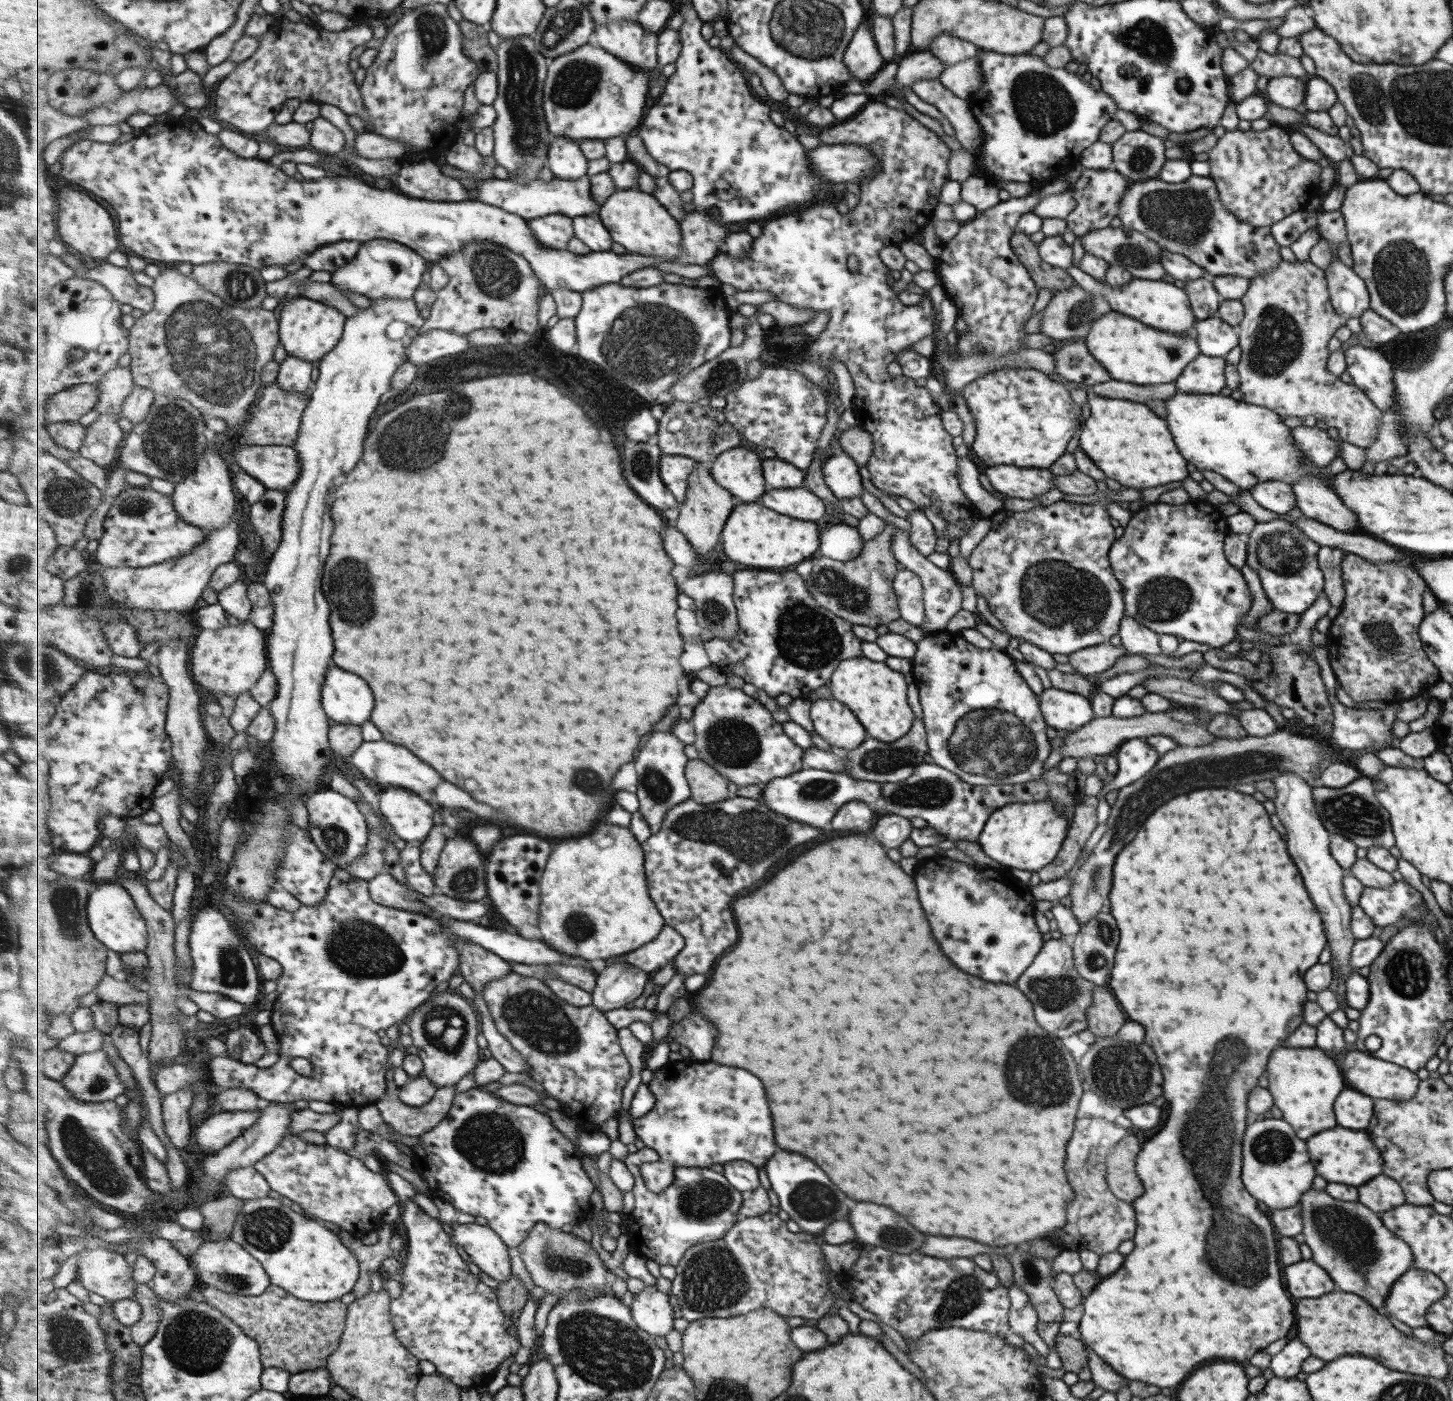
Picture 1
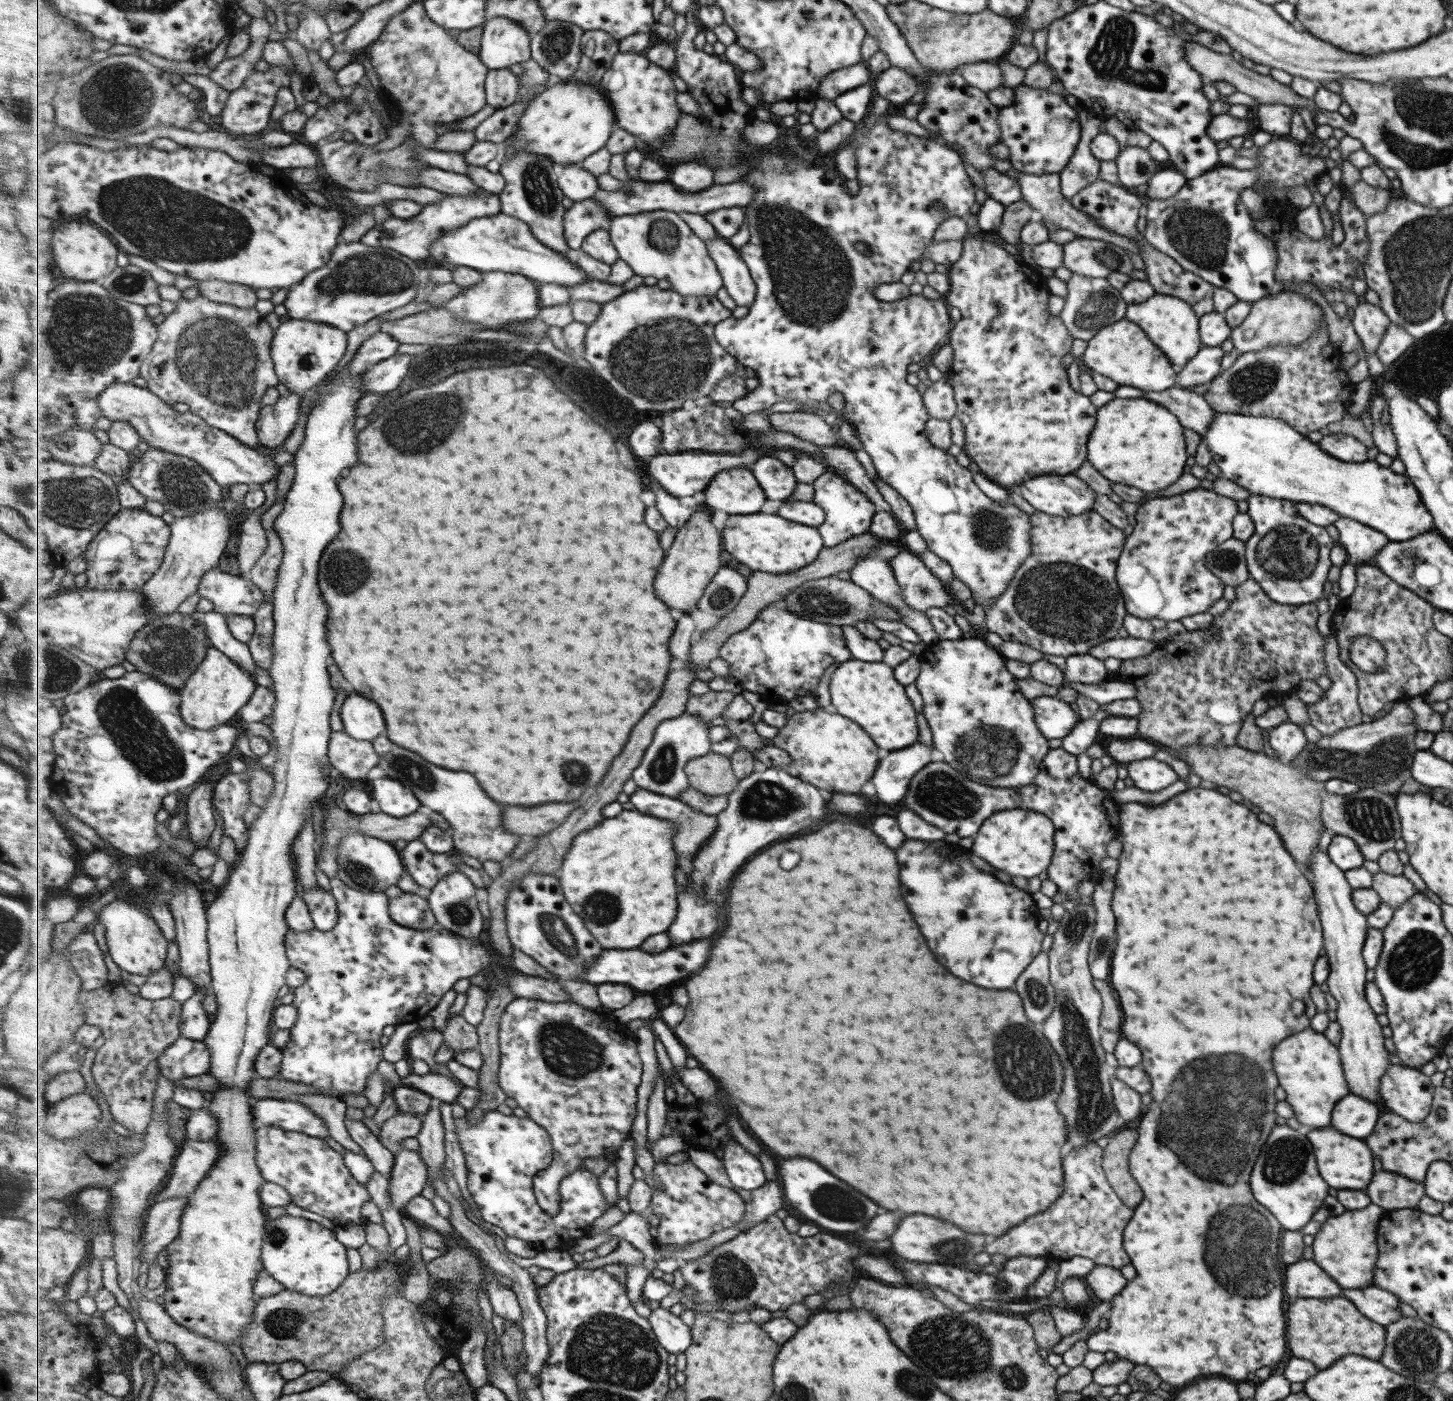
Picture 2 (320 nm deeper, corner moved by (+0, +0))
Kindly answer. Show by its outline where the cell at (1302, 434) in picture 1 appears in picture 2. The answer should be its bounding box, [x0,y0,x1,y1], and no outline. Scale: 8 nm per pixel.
[1317,433,1367,463]

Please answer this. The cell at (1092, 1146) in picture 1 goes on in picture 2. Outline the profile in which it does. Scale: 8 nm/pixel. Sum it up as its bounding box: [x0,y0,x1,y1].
[983,1140,1133,1269]

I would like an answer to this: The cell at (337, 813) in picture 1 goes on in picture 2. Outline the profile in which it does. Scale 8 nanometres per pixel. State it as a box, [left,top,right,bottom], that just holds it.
[337,832,407,893]

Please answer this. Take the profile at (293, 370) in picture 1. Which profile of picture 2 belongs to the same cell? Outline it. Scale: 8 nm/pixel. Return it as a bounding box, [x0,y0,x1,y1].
[258,392,302,449]

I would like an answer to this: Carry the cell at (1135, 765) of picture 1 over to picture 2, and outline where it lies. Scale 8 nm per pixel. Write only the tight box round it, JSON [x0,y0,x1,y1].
[1125,757,1177,792]

